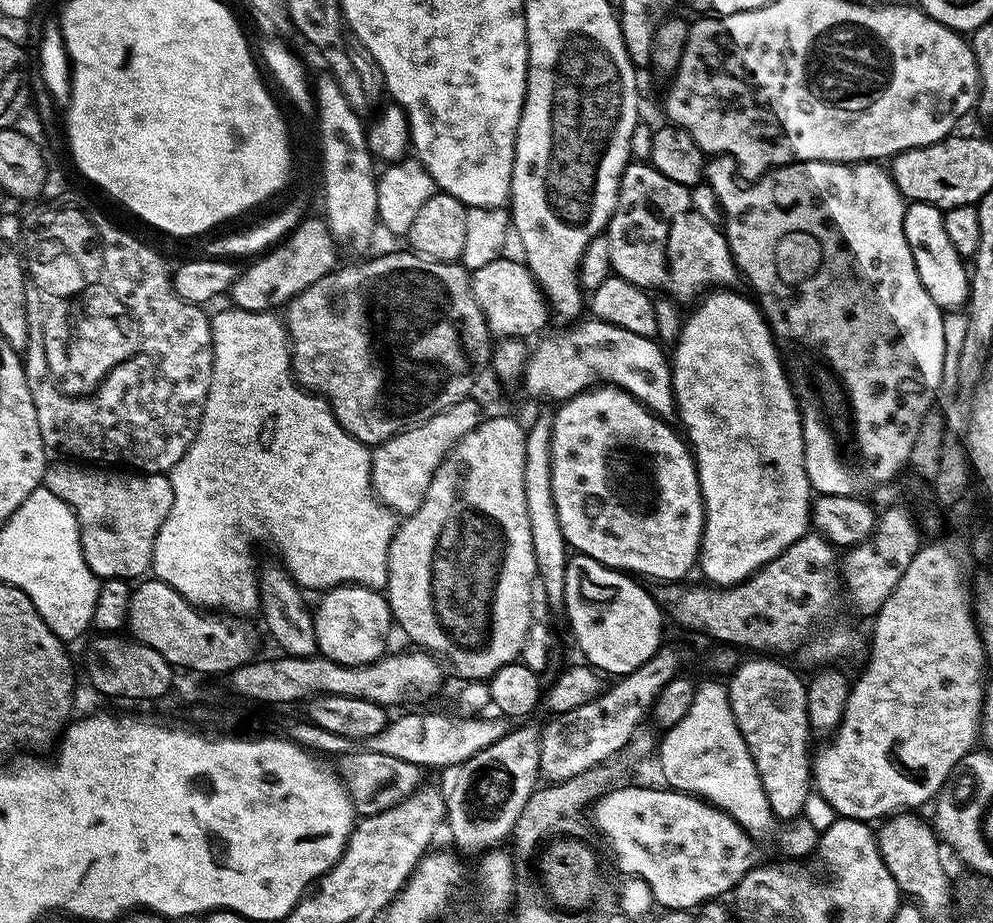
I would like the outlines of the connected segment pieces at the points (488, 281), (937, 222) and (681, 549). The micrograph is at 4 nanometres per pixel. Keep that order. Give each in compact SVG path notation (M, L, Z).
M501 258L494 262L486 262L486 266L478 266L478 270L470 273L472 293L486 318L488 331L496 338L533 338L532 336L536 335L539 337L545 331L543 328L547 326L548 316L550 317L548 299L544 297L540 283L528 269L527 263L517 260Z
M911 201L904 210L902 230L906 234L910 254L914 254L914 266L918 270L918 278L922 278L922 286L926 286L926 294L930 294L942 310L963 309L969 300L970 268L965 257L954 250L946 234L944 212L930 202Z
M597 386L587 392L579 392L577 396L571 396L569 400L563 401L557 408L560 409L557 410L556 417L551 417L550 420L552 426L552 441L550 442L550 486L554 490L554 506L558 506L558 522L562 526L562 534L566 538L569 549L575 550L579 555L594 558L598 562L602 562L607 568L614 568L625 574L635 574L640 578L649 576L652 582L683 581L683 576L686 575L691 568L694 568L694 565L697 563L701 549L700 540L704 537L704 500L700 497L700 479L696 473L696 462L690 451L689 445L686 443L685 437L681 435L679 431L676 433L675 430L671 428L673 425L669 423L669 421L662 420L659 416L654 415L649 408L642 406L631 396L631 394L624 392L621 388Z

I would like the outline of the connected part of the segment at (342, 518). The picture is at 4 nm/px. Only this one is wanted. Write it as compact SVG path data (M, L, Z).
M228 306L225 312L213 315L211 321L214 350L212 381L194 442L181 460L172 467L170 473L174 506L170 506L170 514L166 522L162 522L162 530L154 542L151 571L155 579L166 582L174 590L178 590L178 594L182 594L198 608L247 617L252 614L248 612L255 613L260 606L260 582L254 568L252 572L252 544L269 544L280 555L279 563L291 574L301 589L327 590L339 588L341 584L361 584L377 590L387 589L388 551L398 527L398 517L376 497L376 491L372 488L372 454L369 445L358 442L336 421L331 406L324 401L323 396L300 387L292 374L290 341L279 315L272 312L247 312L235 306Z

